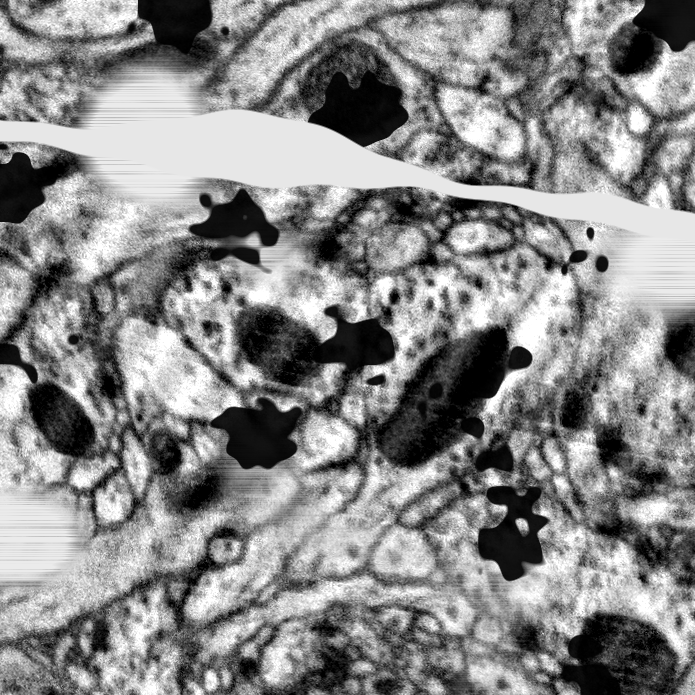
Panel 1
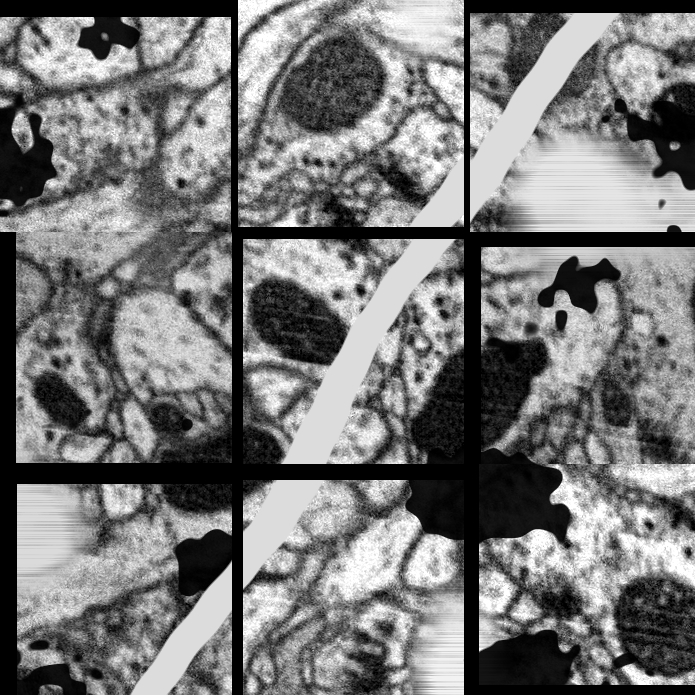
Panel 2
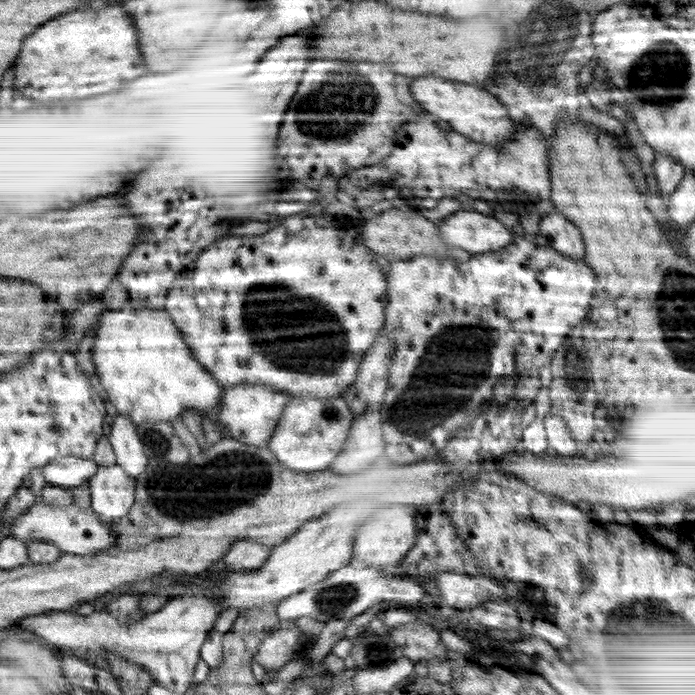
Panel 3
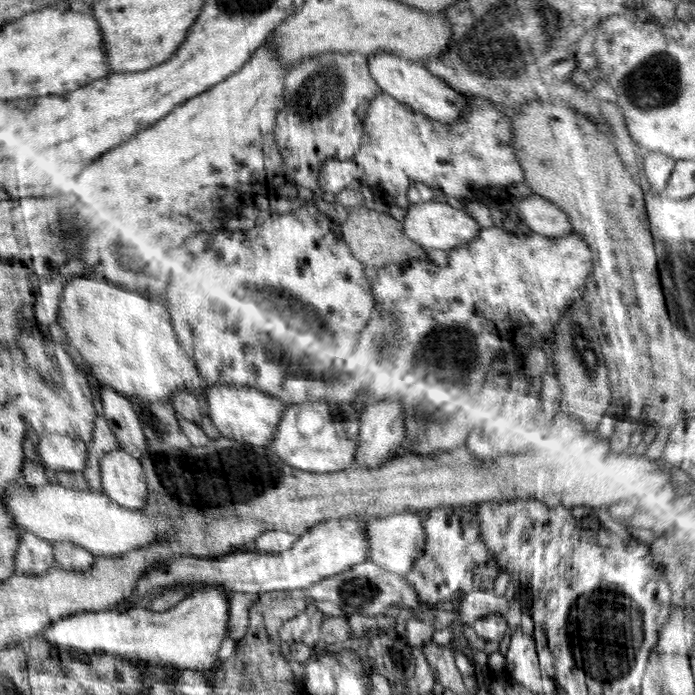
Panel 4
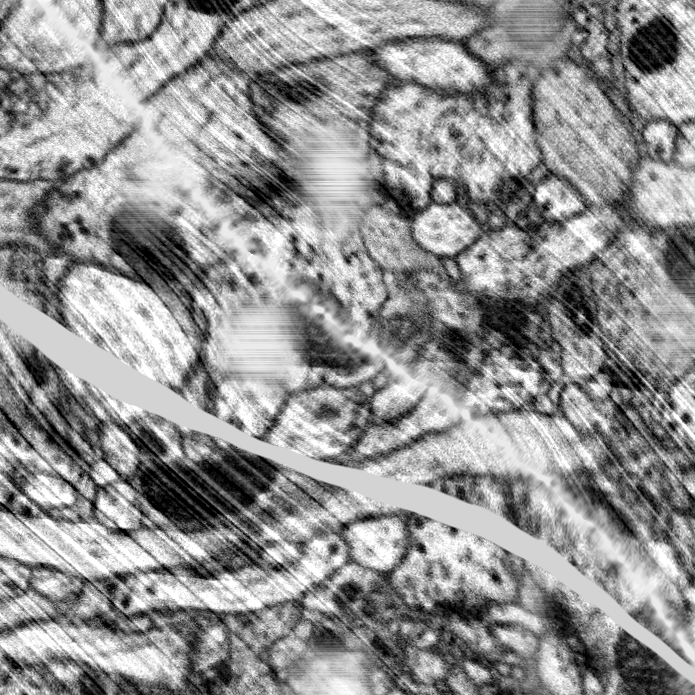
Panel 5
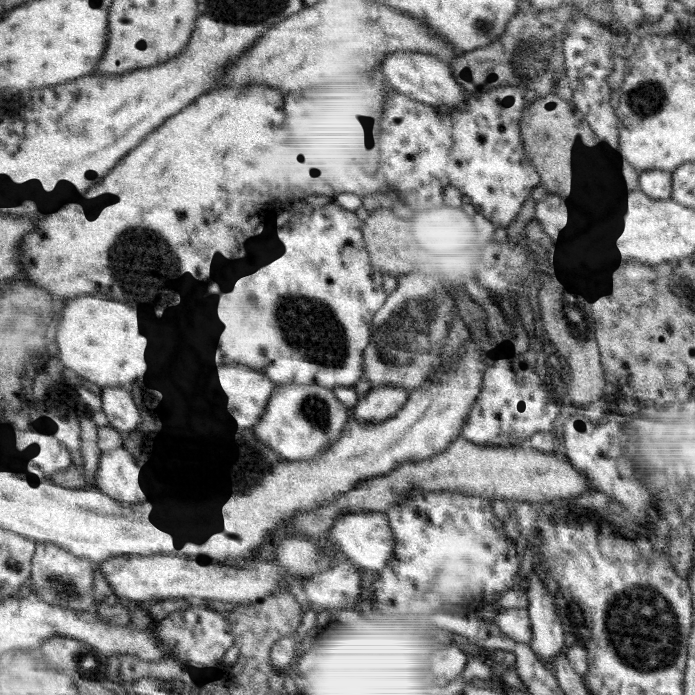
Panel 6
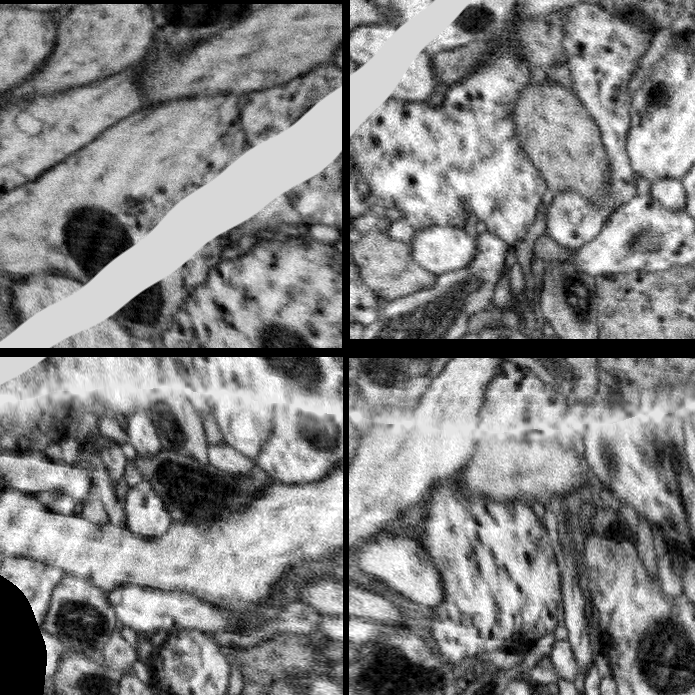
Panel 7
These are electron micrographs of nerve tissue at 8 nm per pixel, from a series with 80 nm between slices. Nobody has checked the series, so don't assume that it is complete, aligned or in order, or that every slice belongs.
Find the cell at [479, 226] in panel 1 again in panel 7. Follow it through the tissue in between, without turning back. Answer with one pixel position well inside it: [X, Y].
[442, 251]

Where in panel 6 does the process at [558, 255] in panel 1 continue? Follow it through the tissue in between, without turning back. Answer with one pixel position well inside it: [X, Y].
[558, 217]

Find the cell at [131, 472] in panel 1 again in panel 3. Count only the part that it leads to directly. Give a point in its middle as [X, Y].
[123, 435]

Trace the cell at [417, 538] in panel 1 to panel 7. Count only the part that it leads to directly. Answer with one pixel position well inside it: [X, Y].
[404, 564]

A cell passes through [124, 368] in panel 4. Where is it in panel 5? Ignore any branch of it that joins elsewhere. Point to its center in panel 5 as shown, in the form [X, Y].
[129, 330]

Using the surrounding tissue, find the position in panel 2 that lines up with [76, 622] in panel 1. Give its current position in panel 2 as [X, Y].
[85, 610]

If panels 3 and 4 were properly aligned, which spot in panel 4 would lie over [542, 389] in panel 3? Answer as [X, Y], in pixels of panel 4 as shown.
[549, 384]

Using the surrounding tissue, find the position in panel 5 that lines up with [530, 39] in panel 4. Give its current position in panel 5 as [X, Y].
[561, 9]

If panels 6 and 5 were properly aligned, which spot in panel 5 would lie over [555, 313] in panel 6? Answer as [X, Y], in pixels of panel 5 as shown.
[556, 297]

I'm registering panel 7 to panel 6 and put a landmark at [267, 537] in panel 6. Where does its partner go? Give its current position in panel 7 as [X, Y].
[274, 571]

